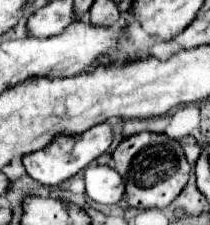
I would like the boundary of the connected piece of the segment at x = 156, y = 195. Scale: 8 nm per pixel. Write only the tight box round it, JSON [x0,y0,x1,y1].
[111,133,191,209]

